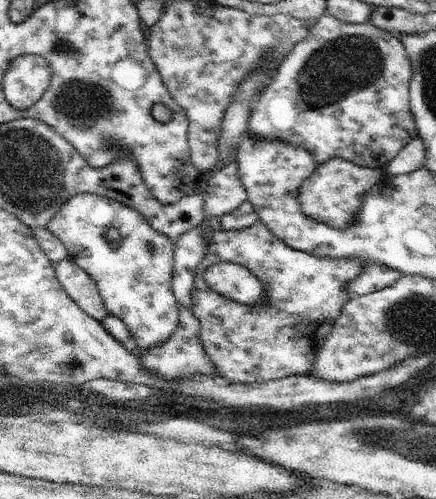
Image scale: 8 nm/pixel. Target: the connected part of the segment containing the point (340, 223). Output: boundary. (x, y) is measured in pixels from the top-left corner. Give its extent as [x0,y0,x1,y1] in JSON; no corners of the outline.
[299,158,386,230]

